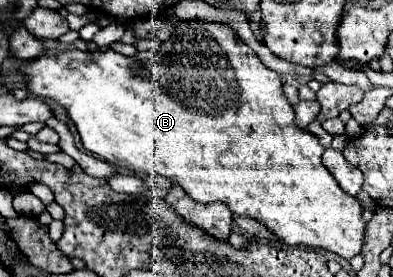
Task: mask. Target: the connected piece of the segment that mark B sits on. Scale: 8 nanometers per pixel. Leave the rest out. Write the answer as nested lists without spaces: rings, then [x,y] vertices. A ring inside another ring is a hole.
[[[179,20],[179,24],[175,26],[175,32],[169,36],[169,40],[165,40],[161,44],[159,52],[137,52],[135,56],[121,56],[113,50],[107,50],[107,52],[63,50],[55,56],[43,54],[33,60],[21,62],[21,70],[17,74],[21,76],[21,80],[27,84],[27,90],[35,98],[53,100],[59,106],[63,106],[67,110],[69,118],[75,122],[85,150],[101,156],[103,160],[107,160],[115,166],[121,166],[121,168],[129,168],[135,174],[143,174],[143,176],[161,174],[161,176],[169,178],[173,184],[181,186],[193,200],[197,200],[201,204],[209,204],[209,202],[217,202],[217,200],[225,202],[233,214],[245,214],[245,216],[251,216],[251,218],[259,220],[261,224],[265,224],[271,232],[275,232],[279,236],[279,240],[283,244],[325,248],[325,250],[331,250],[347,260],[351,260],[355,254],[361,252],[363,230],[365,230],[365,222],[361,218],[361,214],[363,214],[361,204],[357,202],[357,198],[345,194],[339,188],[337,180],[321,164],[321,156],[323,156],[325,148],[319,144],[319,138],[315,134],[295,126],[293,106],[287,102],[287,98],[283,94],[283,82],[281,82],[279,74],[275,70],[267,68],[261,62],[261,58],[239,38],[239,34],[229,24],[207,22],[207,20]],[[167,84],[199,84],[199,88],[195,88],[195,92],[167,92]]]

